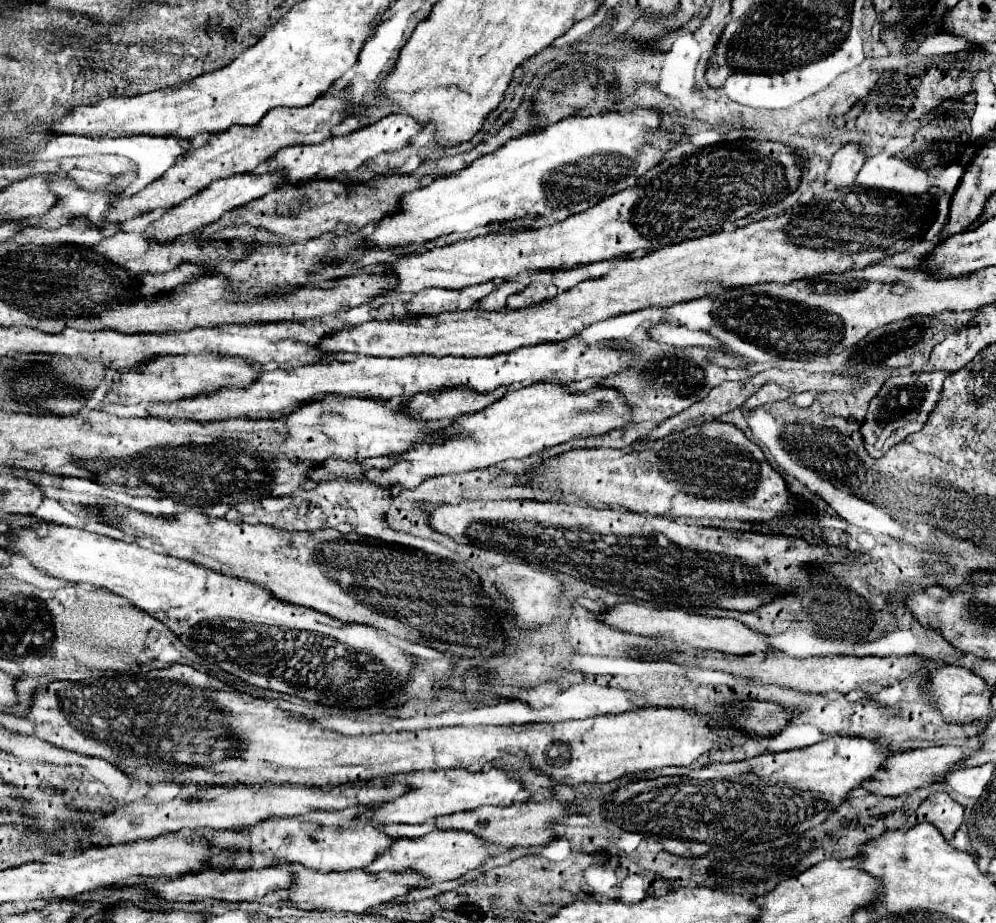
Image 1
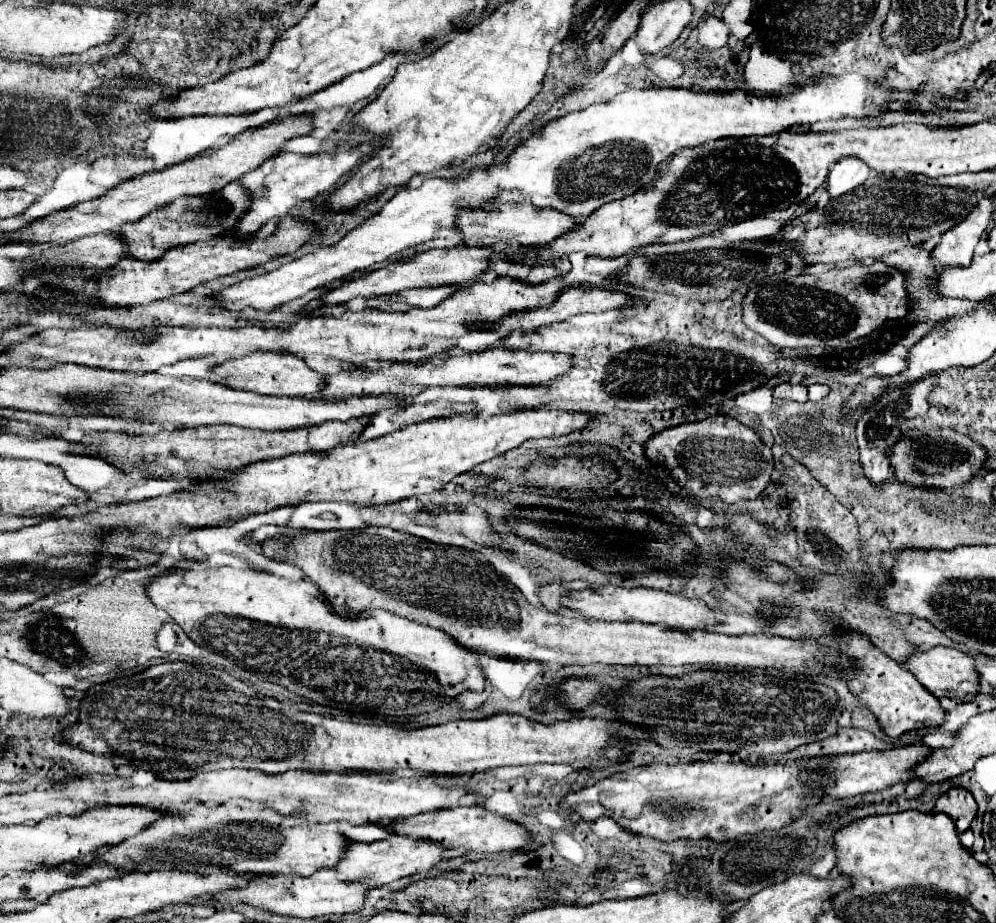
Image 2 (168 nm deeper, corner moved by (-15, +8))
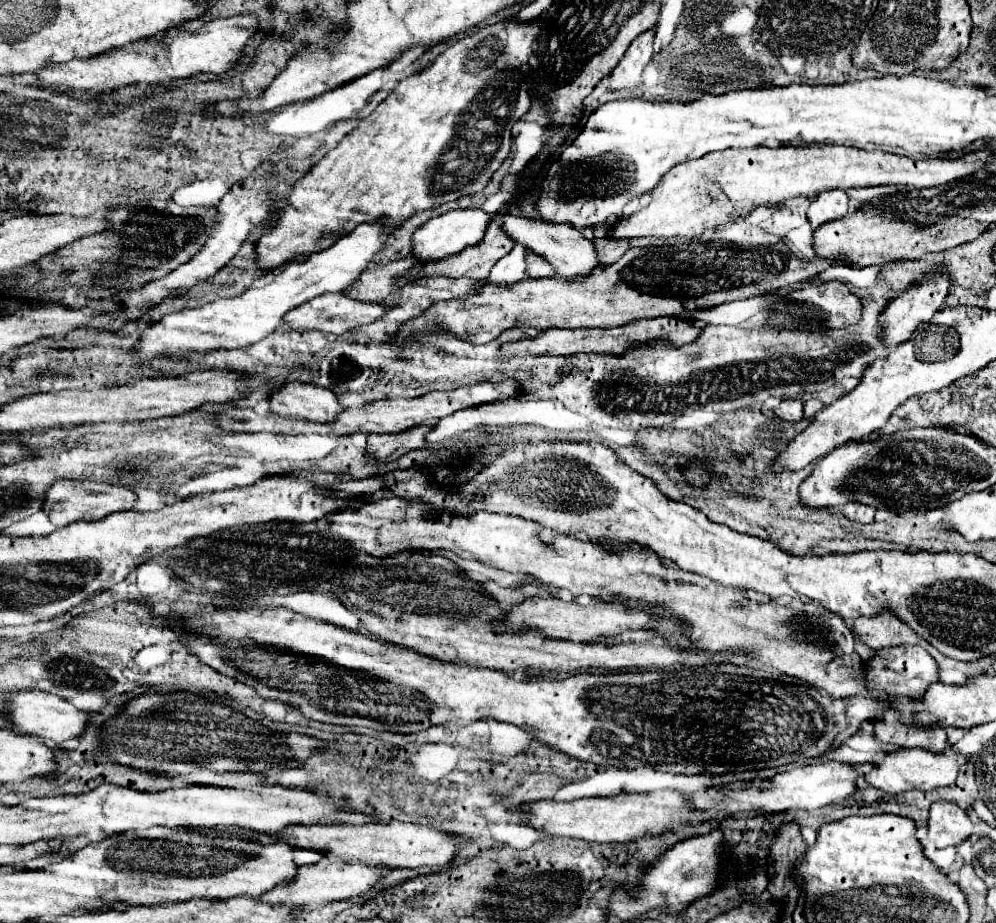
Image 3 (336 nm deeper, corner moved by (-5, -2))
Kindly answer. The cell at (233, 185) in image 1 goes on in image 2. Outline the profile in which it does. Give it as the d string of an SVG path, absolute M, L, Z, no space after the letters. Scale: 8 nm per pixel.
M238 182L226 184L220 192L202 196L202 198L188 198L188 200L176 200L170 206L164 206L156 212L150 212L138 222L128 222L122 226L122 234L126 236L130 248L130 256L138 260L156 260L160 254L174 246L184 246L198 240L208 240L212 236L220 236L228 230L234 230L240 224L240 214L248 210L248 194L244 186Z

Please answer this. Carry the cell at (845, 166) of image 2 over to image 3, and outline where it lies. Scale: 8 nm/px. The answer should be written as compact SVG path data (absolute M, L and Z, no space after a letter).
M830 190L818 194L818 198L810 204L806 216L808 222L812 224L812 230L818 226L830 222L830 220L840 220L848 214L848 196L844 190Z

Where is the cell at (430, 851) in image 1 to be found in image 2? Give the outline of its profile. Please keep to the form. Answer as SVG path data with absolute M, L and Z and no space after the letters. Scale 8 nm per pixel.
M394 836L388 840L370 842L370 844L352 844L334 870L338 872L340 880L352 882L352 880L360 880L360 878L362 880L370 878L372 882L376 882L376 886L384 886L384 884L390 884L404 876L430 872L438 862L446 860L446 856L448 856L448 852L444 846L440 846L440 842L416 840L416 838L408 838L408 836Z

